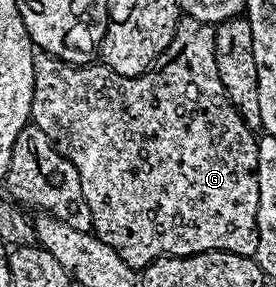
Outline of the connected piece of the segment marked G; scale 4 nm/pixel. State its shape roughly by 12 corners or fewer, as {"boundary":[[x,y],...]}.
{"boundary":[[179,17],[145,74],[34,56],[30,122],[130,266],[257,255],[258,138]]}

